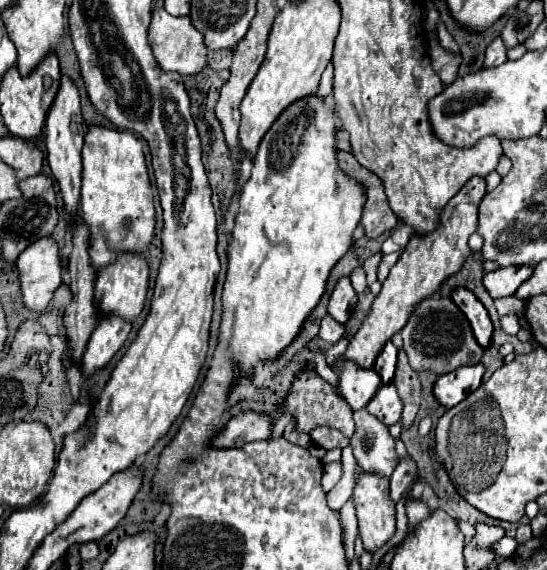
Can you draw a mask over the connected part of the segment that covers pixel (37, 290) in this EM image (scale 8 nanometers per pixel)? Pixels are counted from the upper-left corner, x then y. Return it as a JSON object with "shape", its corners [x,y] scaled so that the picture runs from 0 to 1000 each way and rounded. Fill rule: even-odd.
{"shape":[[[95,414],[59,425],[29,456],[44,533],[55,544],[77,547],[95,526],[99,509],[113,498],[110,442]]]}

